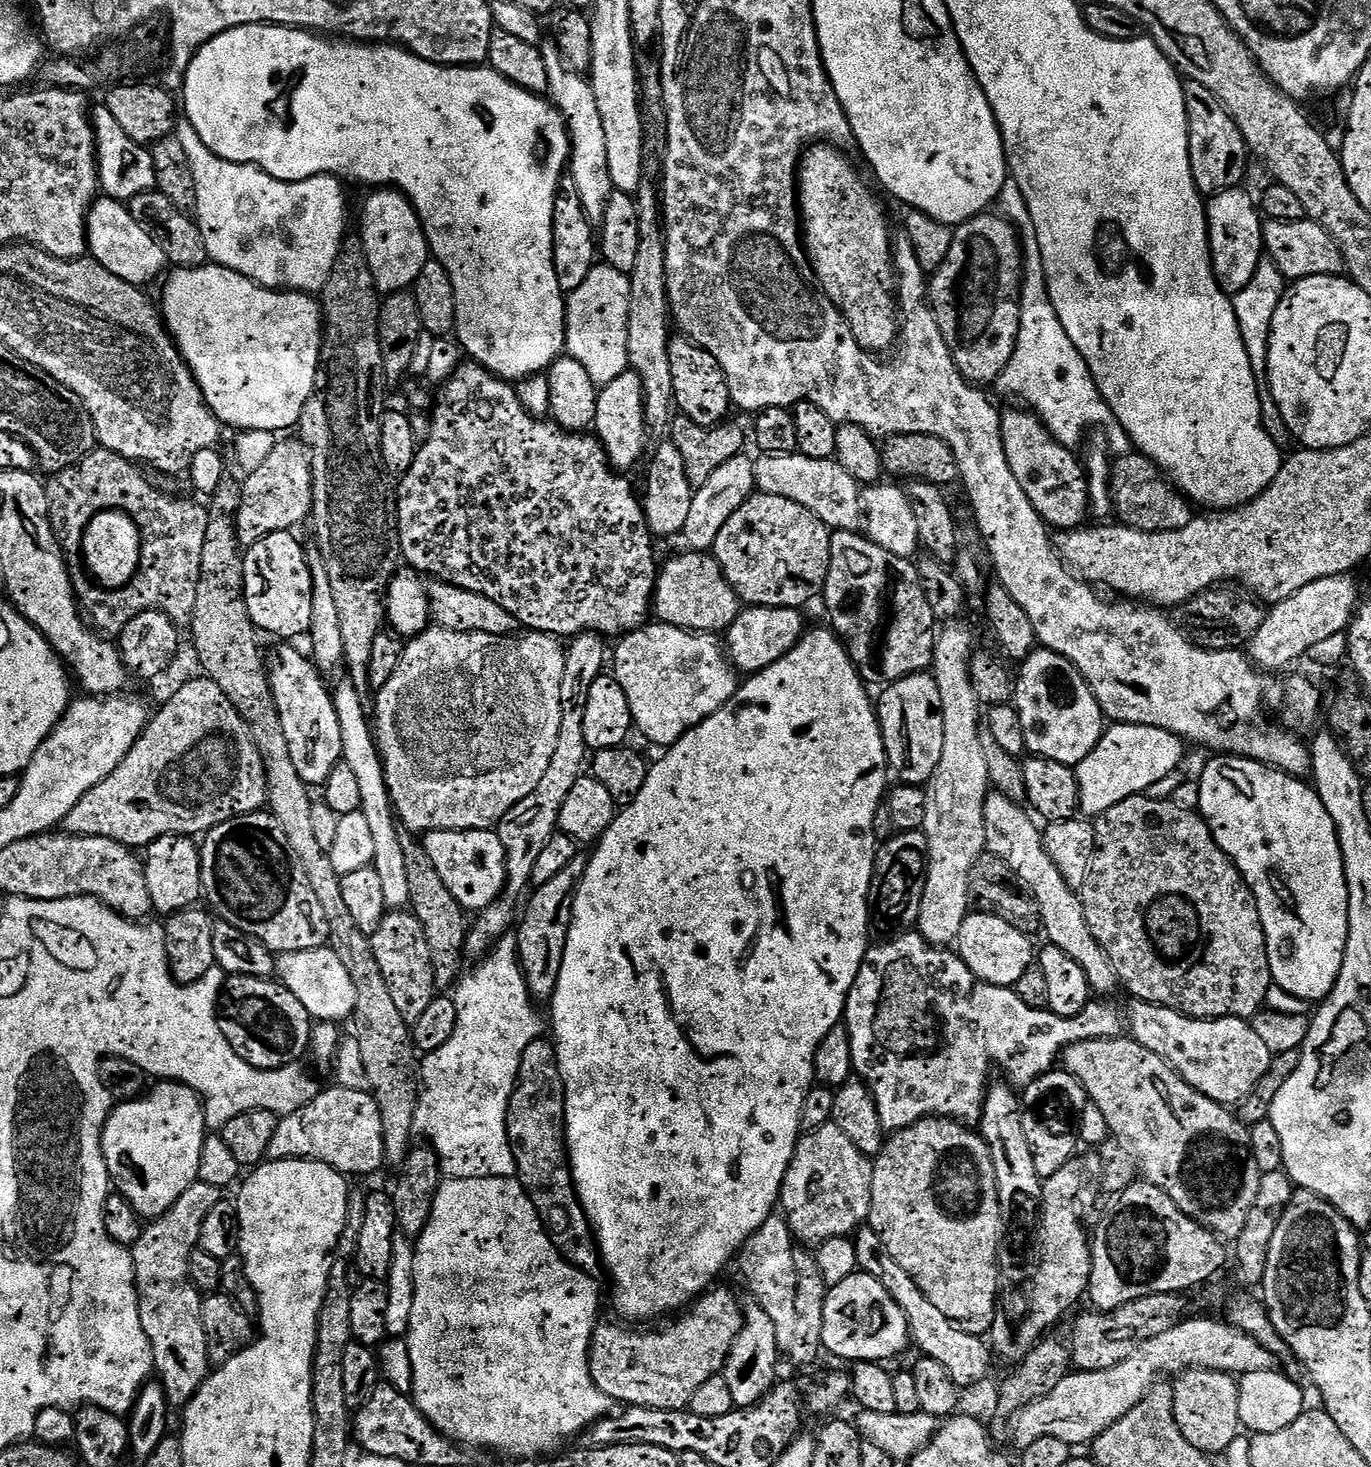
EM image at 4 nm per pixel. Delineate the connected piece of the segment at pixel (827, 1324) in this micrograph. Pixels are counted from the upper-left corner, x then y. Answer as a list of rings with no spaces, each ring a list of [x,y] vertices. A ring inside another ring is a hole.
[[[860,1270],[827,1289],[820,1340],[825,1353],[851,1362],[885,1362],[903,1350],[904,1340],[906,1344],[906,1324],[901,1310],[875,1276]]]

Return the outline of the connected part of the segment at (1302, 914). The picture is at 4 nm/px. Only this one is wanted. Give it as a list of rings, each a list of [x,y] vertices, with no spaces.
[[[1227,754],[1221,755],[1219,758],[1212,758],[1212,761],[1205,766],[1200,772],[1200,793],[1197,794],[1196,800],[1200,803],[1198,807],[1199,815],[1202,817],[1208,830],[1212,835],[1214,843],[1228,856],[1232,861],[1233,866],[1240,872],[1241,879],[1244,880],[1245,886],[1248,888],[1249,894],[1252,896],[1252,901],[1256,903],[1258,910],[1258,918],[1260,925],[1264,931],[1264,954],[1266,957],[1266,967],[1271,983],[1277,988],[1281,988],[1286,994],[1290,994],[1294,998],[1298,998],[1302,1002],[1319,1002],[1328,996],[1329,990],[1336,980],[1336,975],[1339,972],[1340,953],[1344,942],[1344,933],[1346,931],[1346,916],[1343,911],[1336,909],[1336,896],[1332,891],[1339,889],[1342,884],[1341,877],[1327,876],[1324,873],[1324,864],[1316,857],[1316,844],[1308,837],[1308,820],[1304,817],[1304,811],[1307,810],[1308,804],[1304,801],[1304,795],[1309,795],[1310,788],[1307,783],[1301,782],[1299,779],[1291,778],[1290,776],[1277,772],[1267,765],[1261,765],[1256,761],[1249,761],[1236,756]]]

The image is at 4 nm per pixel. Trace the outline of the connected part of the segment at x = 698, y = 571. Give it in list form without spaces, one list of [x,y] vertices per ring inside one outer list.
[[[684,550],[681,556],[676,556],[673,560],[665,562],[660,577],[654,580],[654,591],[650,596],[650,608],[659,623],[680,628],[683,632],[706,632],[709,634],[723,633],[732,625],[736,615],[742,611],[741,601],[732,594],[727,594],[728,596],[708,596],[707,559],[709,560],[707,555]]]

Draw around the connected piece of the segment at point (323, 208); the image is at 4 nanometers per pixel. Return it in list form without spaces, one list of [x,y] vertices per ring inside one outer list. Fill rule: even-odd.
[[[187,118],[177,119],[174,125],[174,134],[178,138],[178,142],[182,142],[182,150],[186,150],[186,158],[190,162],[190,170],[194,178],[194,205],[196,204],[194,223],[199,231],[200,240],[204,243],[207,259],[211,263],[222,268],[229,268],[245,276],[248,280],[252,280],[253,283],[260,285],[260,287],[273,290],[299,290],[308,294],[313,291],[312,287],[315,286],[316,288],[317,285],[328,279],[328,276],[332,272],[332,267],[335,266],[335,260],[338,258],[342,245],[346,240],[346,234],[344,234],[344,196],[340,193],[339,188],[335,185],[337,183],[331,177],[311,176],[298,182],[286,182],[285,180],[274,179],[273,176],[266,174],[254,164],[226,162],[222,158],[215,156],[202,142],[202,138],[198,138],[194,126]]]

